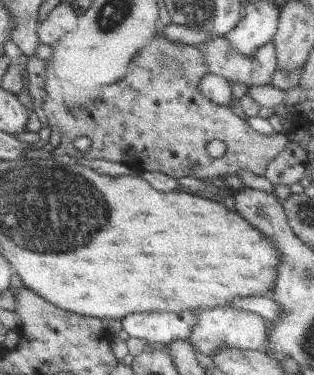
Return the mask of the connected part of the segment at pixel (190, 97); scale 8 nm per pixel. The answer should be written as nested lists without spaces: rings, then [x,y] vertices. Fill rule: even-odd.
[[[160,27],[160,32],[158,32],[158,36],[155,40],[153,40],[141,54],[135,56],[133,60],[131,60],[131,66],[129,66],[129,74],[123,78],[123,80],[117,80],[115,84],[107,84],[107,86],[99,86],[99,74],[97,74],[97,90],[93,92],[93,98],[91,98],[89,104],[85,104],[80,107],[68,107],[67,105],[63,105],[62,102],[55,100],[50,96],[49,92],[47,92],[47,60],[37,58],[37,55],[28,57],[28,73],[30,84],[30,94],[34,98],[37,99],[38,104],[42,106],[42,109],[45,111],[48,119],[50,127],[52,128],[52,144],[56,147],[60,147],[65,149],[67,154],[71,157],[74,157],[78,160],[78,163],[88,168],[93,168],[97,172],[101,172],[101,174],[107,174],[109,176],[117,176],[117,175],[136,175],[135,172],[144,172],[144,171],[166,171],[167,174],[174,176],[175,178],[183,178],[183,176],[192,176],[193,178],[204,180],[211,180],[211,178],[218,179],[221,176],[238,176],[240,170],[252,170],[256,172],[258,175],[267,174],[267,166],[280,156],[282,151],[285,150],[287,144],[290,143],[288,140],[287,133],[277,133],[274,135],[261,134],[261,132],[257,132],[257,130],[253,130],[249,124],[241,116],[237,116],[235,112],[233,112],[233,108],[227,105],[216,104],[213,100],[205,97],[203,95],[203,89],[201,89],[201,84],[203,84],[203,78],[207,76],[207,74],[211,74],[211,70],[209,70],[209,65],[207,65],[206,58],[204,57],[204,50],[202,50],[202,45],[199,44],[183,44],[182,42],[176,42],[176,40],[171,40],[168,37],[164,36],[164,31],[162,27]],[[87,136],[93,142],[92,147],[89,152],[81,152],[77,146],[75,146],[75,140],[77,138]],[[213,140],[223,141],[227,147],[228,151],[225,156],[221,159],[211,158],[211,154],[209,154],[209,150],[207,150],[207,146],[213,142]]]

